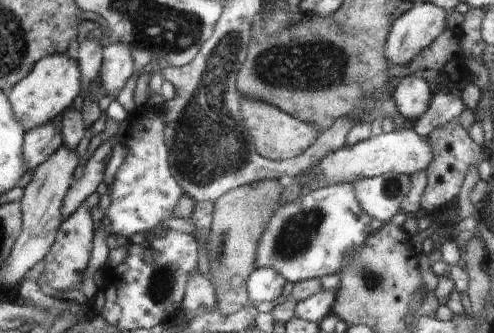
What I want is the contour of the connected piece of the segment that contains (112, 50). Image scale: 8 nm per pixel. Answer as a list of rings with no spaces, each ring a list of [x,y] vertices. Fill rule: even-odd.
[[[109,43],[102,48],[100,82],[106,94],[117,94],[135,72],[129,48],[122,43]]]

